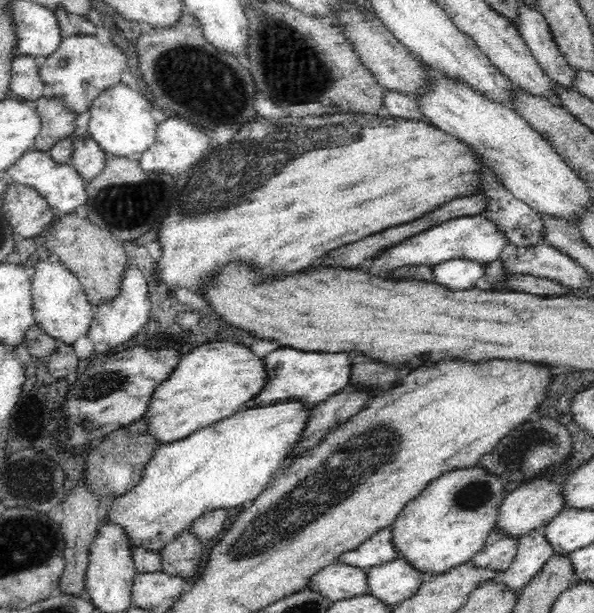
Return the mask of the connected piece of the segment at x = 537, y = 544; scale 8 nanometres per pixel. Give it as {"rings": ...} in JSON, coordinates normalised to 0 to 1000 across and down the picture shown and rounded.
{"rings":[[[916,860],[897,861],[875,876],[870,904],[857,927],[848,930],[843,945],[864,962],[879,964],[899,936],[904,936],[928,904],[933,904],[929,886],[918,874]]]}

